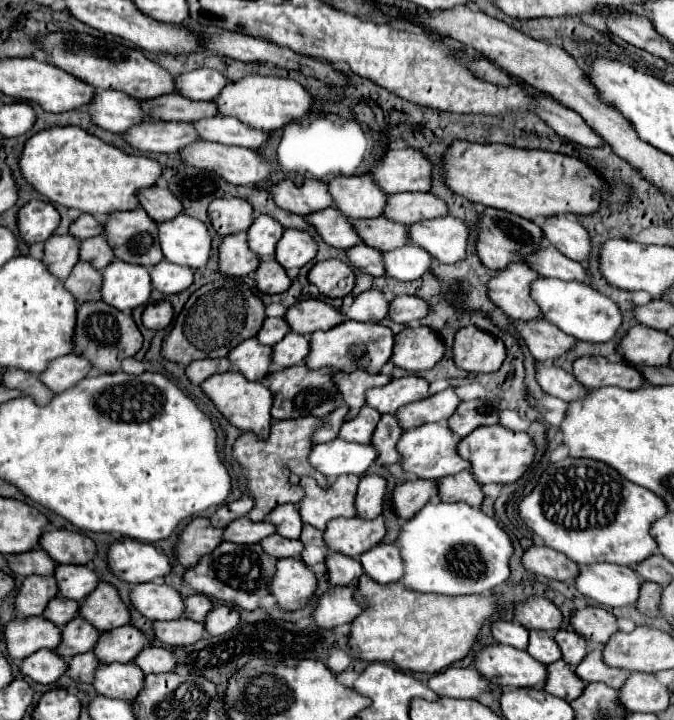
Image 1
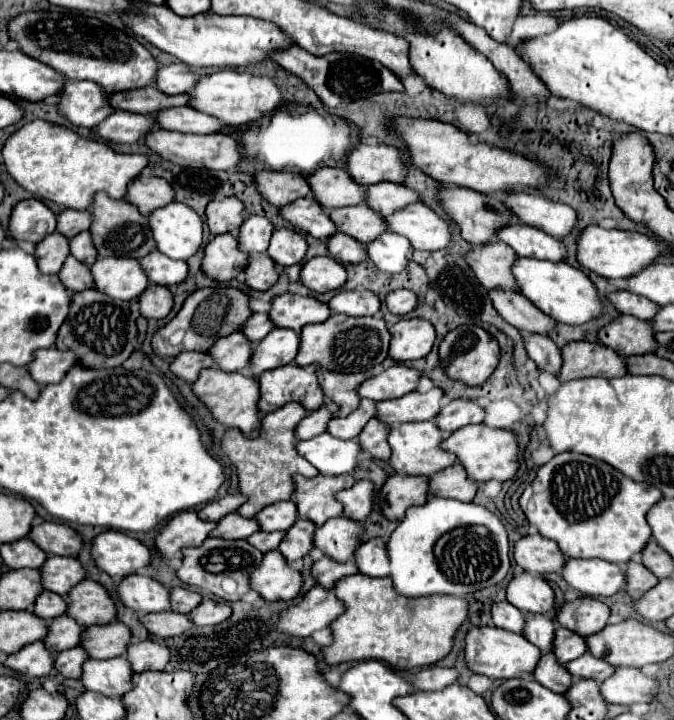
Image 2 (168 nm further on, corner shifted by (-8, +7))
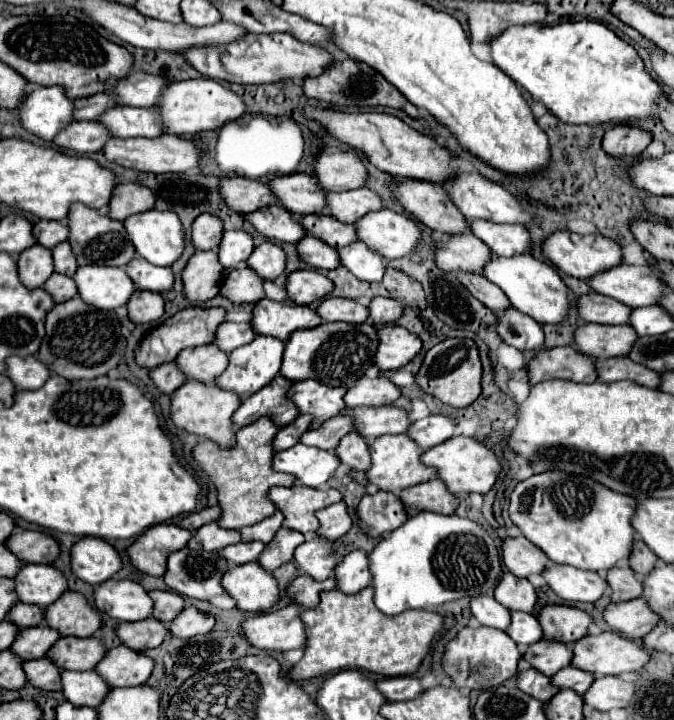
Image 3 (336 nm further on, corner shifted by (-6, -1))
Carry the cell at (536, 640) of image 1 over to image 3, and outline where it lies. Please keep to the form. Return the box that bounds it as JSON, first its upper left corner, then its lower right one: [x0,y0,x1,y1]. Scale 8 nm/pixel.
[507,612,543,648]

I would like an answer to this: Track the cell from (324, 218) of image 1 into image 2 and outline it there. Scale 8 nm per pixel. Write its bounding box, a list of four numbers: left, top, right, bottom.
[279,198,337,240]

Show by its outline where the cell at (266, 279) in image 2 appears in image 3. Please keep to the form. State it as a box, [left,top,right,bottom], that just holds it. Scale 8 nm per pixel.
[225,266,265,304]

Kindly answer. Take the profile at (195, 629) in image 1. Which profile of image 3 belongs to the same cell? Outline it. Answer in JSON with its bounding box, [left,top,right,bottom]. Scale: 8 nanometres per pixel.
[117,620,171,650]

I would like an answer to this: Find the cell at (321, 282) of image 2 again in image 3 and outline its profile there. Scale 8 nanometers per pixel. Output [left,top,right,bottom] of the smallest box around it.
[287,270,333,306]

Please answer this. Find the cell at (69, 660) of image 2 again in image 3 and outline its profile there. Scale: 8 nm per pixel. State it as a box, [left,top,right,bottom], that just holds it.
[23,658,61,690]

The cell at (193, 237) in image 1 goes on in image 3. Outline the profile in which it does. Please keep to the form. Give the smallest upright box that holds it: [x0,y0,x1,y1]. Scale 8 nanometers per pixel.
[127,210,185,266]

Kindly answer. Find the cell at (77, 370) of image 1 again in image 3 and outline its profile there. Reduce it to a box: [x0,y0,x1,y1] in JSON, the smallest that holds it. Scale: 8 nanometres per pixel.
[7,356,51,390]

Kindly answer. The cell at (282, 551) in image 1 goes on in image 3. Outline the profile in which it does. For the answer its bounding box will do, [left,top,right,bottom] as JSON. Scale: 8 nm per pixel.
[219,542,263,564]

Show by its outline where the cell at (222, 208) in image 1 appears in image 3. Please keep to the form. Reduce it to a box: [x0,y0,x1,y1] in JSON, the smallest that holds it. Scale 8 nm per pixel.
[193,214,223,250]

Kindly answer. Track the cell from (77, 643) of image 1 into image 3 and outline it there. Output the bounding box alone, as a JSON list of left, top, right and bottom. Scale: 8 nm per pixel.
[11,626,61,660]

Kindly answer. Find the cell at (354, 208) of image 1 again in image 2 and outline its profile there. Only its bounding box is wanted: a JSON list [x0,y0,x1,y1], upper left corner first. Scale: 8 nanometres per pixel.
[305,168,365,210]

